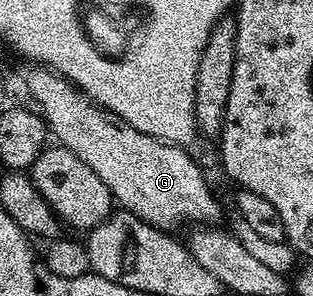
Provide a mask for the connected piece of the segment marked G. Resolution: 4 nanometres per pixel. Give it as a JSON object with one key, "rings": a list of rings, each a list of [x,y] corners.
{"rings":[[[28,66],[24,72],[24,84],[32,95],[31,103],[44,117],[44,123],[47,124],[55,143],[59,147],[70,150],[78,158],[82,158],[82,162],[86,162],[86,166],[90,166],[90,170],[94,170],[94,174],[98,174],[98,178],[106,182],[106,186],[112,191],[113,201],[121,209],[133,212],[139,220],[144,220],[150,226],[161,230],[176,230],[172,228],[178,227],[179,224],[208,226],[219,221],[216,219],[220,216],[220,204],[216,201],[216,196],[212,193],[203,170],[196,165],[195,158],[188,153],[191,151],[185,150],[179,144],[170,144],[167,140],[142,134],[142,130],[132,126],[121,116],[107,112],[102,105],[90,99],[66,77],[47,66]]]}

